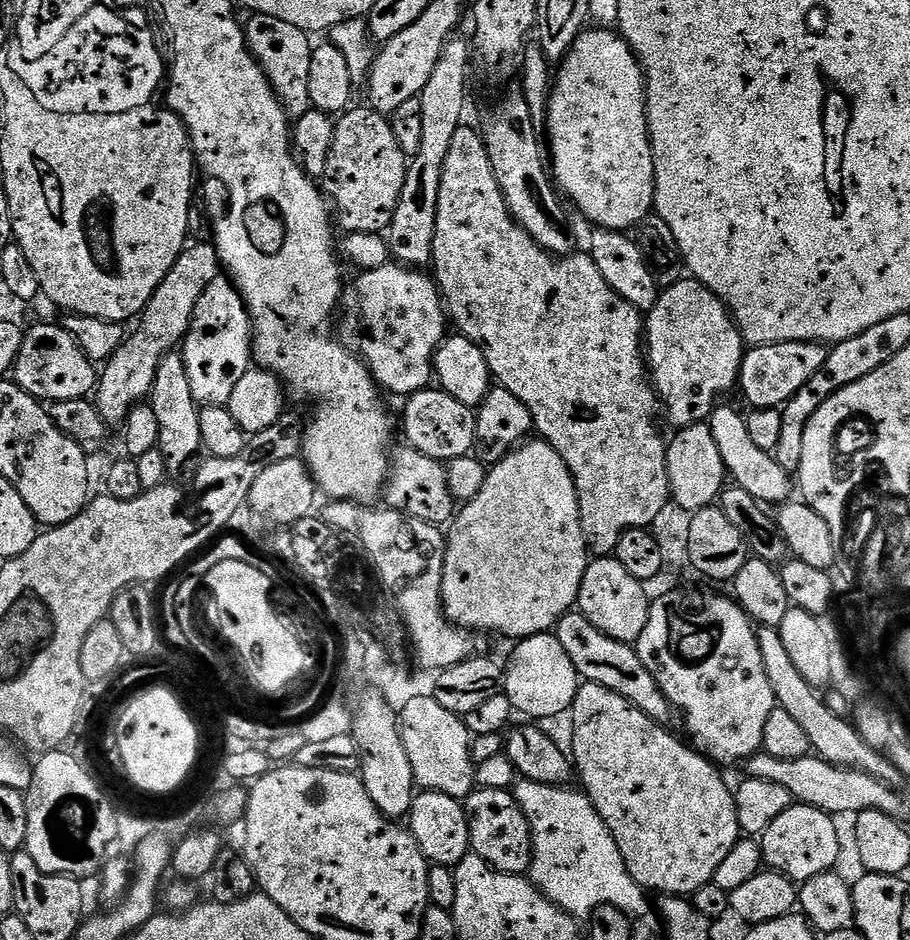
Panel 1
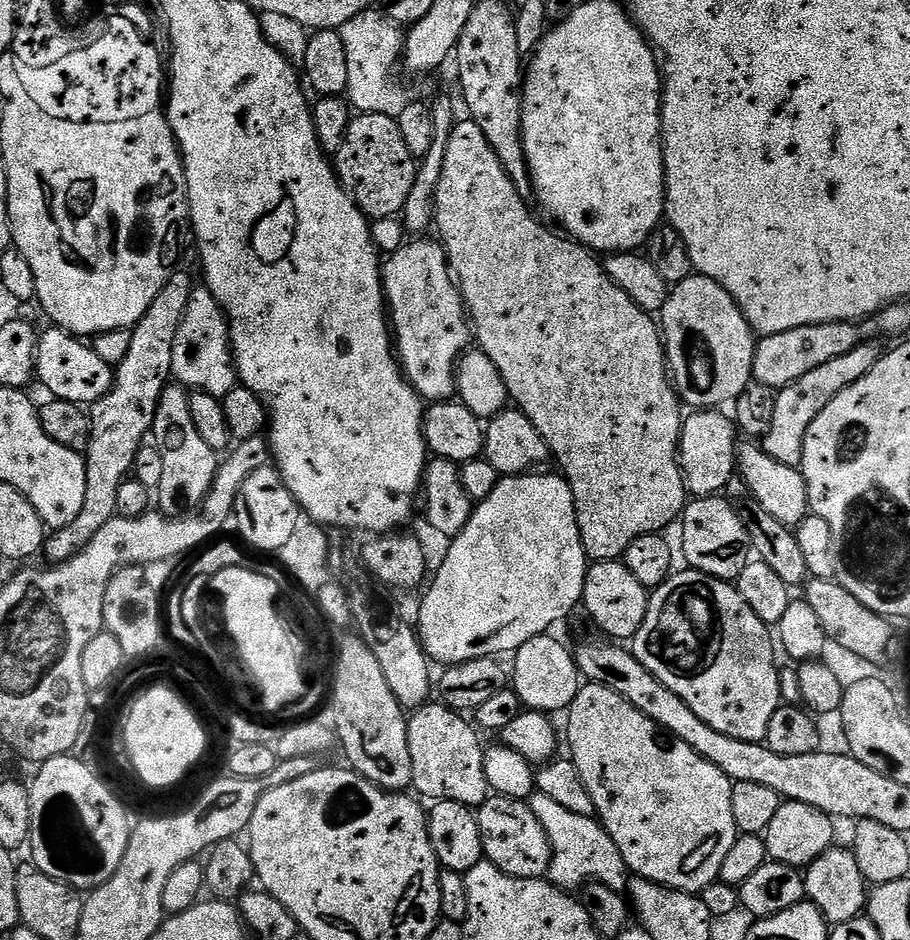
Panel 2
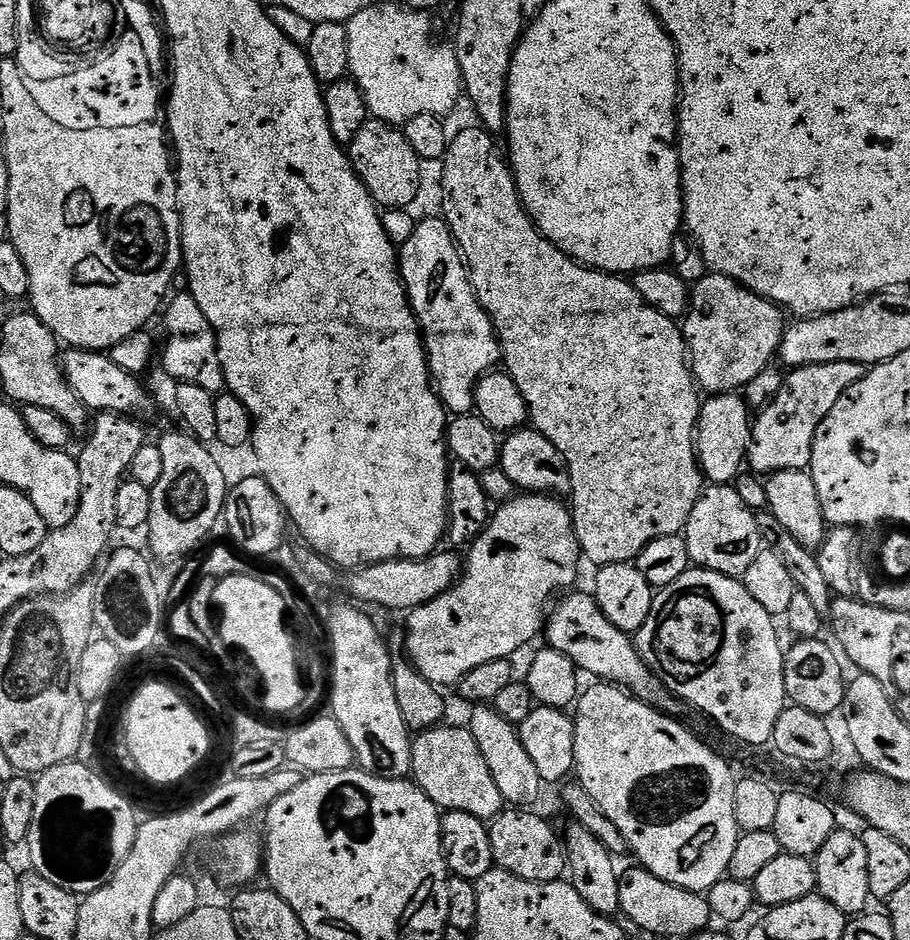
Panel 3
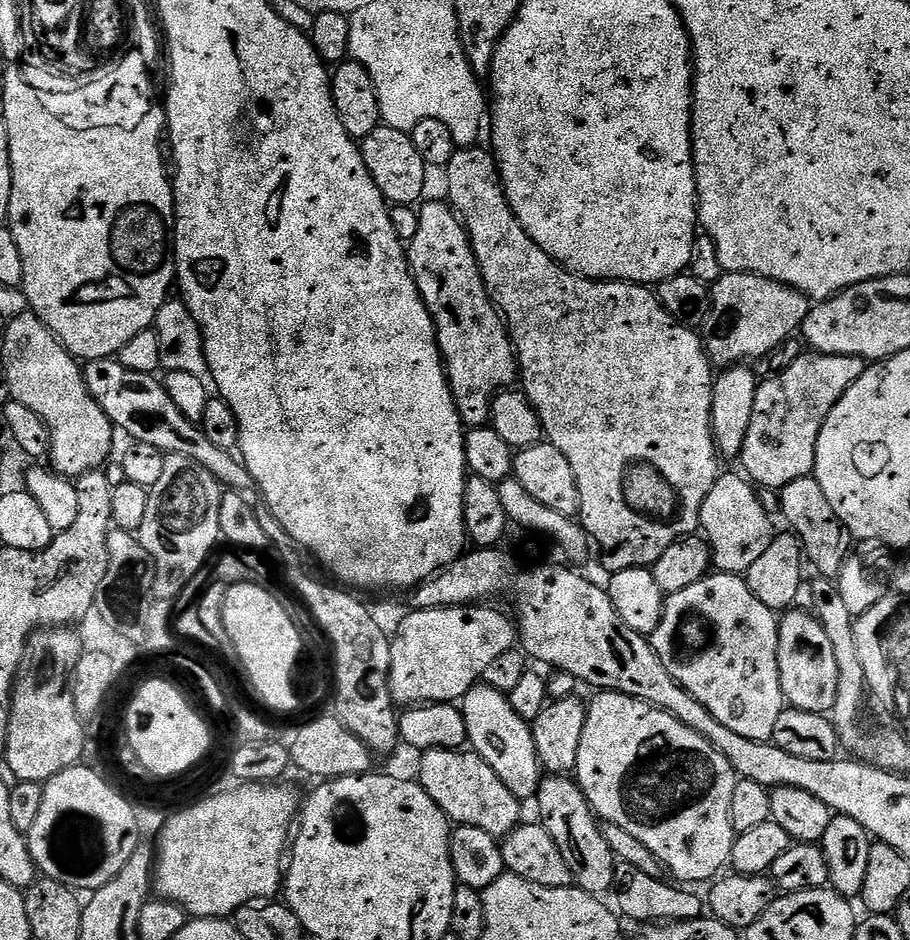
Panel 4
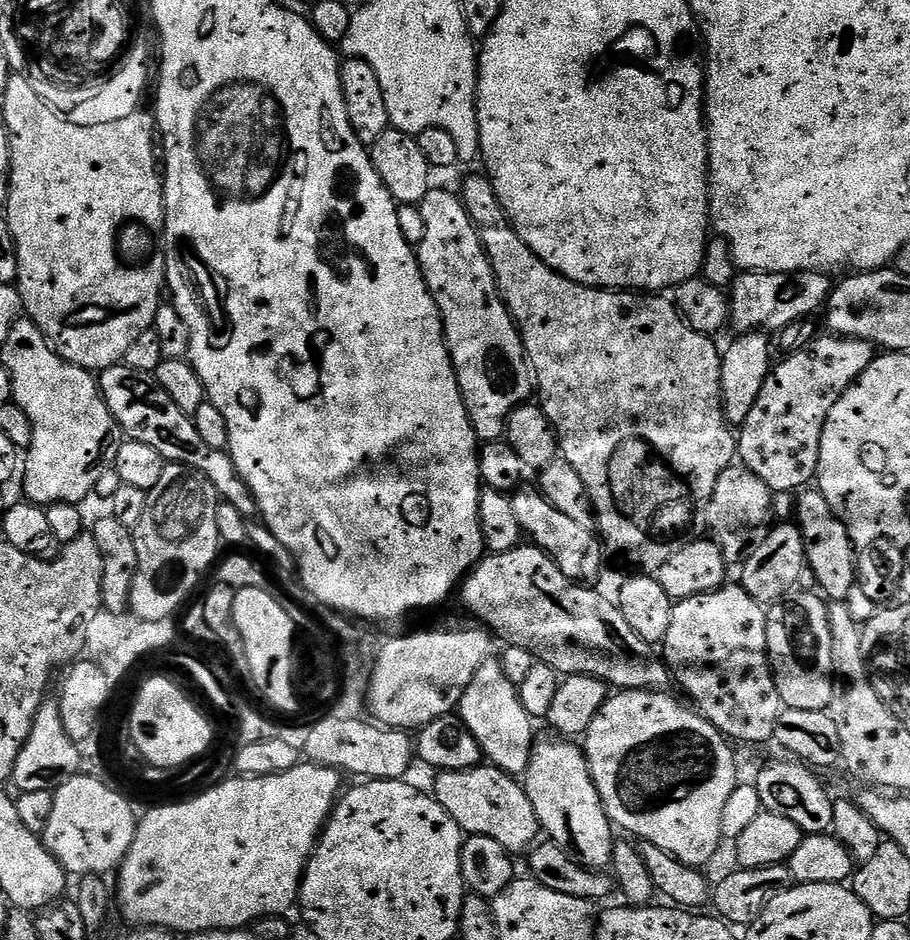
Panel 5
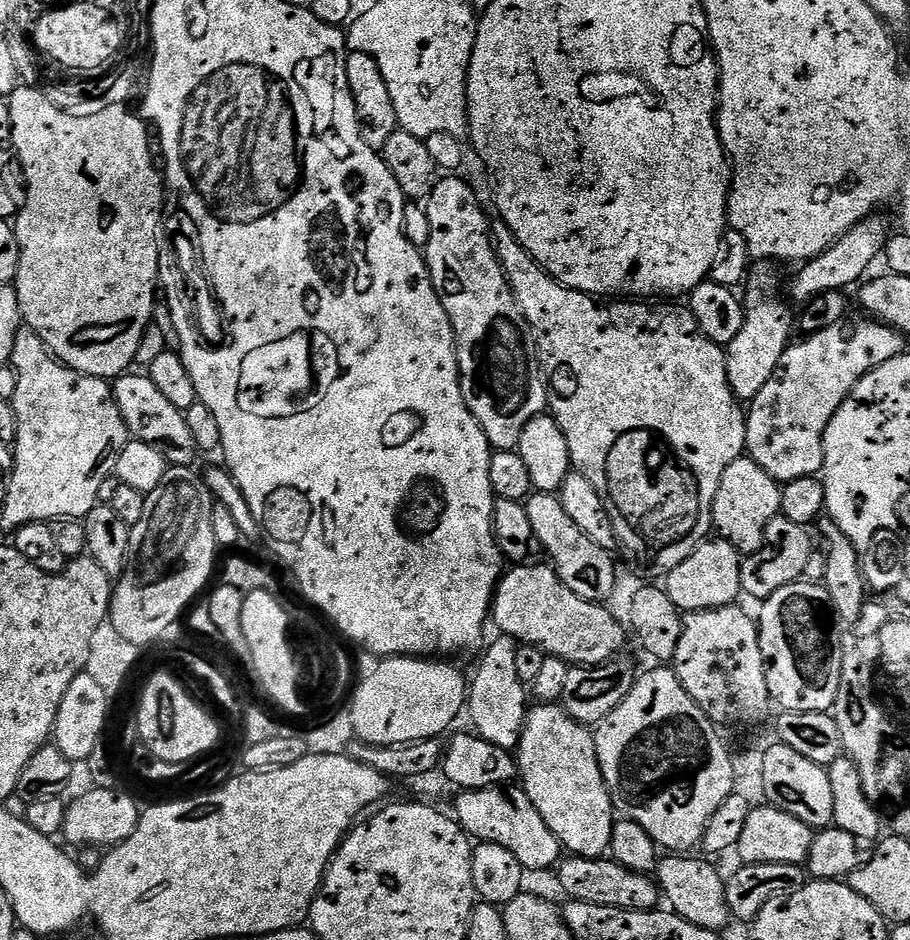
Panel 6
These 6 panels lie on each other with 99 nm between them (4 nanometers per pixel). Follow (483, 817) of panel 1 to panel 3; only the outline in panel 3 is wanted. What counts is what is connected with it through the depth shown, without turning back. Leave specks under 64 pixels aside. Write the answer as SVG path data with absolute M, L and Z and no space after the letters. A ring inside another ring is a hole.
M509 807L488 824L490 846L495 867L506 870L526 882L554 882L568 870L565 841L556 832L548 832L548 824L536 810Z

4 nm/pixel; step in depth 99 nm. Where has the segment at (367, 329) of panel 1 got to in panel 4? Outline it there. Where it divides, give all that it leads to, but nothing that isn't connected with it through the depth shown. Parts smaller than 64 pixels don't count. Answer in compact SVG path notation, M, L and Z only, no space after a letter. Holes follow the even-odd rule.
M432 200L421 203L418 208L420 221L418 234L407 245L408 266L416 279L418 290L428 304L432 321L436 324L436 341L440 343L440 355L444 358L444 367L448 373L448 384L458 406L460 420L469 429L482 428L489 423L492 414L492 402L499 392L511 389L518 380L518 357L512 347L512 338L500 315L499 308L492 302L488 288L480 273L468 230L459 216L447 203Z

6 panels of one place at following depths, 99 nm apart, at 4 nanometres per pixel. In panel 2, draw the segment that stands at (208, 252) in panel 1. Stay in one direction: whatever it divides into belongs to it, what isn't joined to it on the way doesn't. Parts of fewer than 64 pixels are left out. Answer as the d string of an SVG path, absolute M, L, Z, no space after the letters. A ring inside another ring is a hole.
M173 271L172 277L166 282L166 286L162 286L162 290L158 290L158 298L154 298L154 302L150 302L150 310L146 310L144 317L136 323L135 328L131 329L130 351L127 352L126 358L122 358L120 364L115 365L112 389L97 404L91 405L92 429L90 430L88 450L84 456L86 502L82 502L82 510L79 512L78 518L74 518L74 522L70 522L70 526L55 529L45 539L42 552L45 557L49 556L49 561L69 560L71 556L78 554L92 541L92 536L98 534L98 530L102 530L102 526L106 526L106 522L115 520L117 517L116 507L119 486L132 472L138 450L149 439L152 423L156 417L158 398L164 393L166 387L164 379L168 380L172 375L171 362L173 361L174 338L182 324L183 315L186 314L187 310L187 302L190 301L194 289L194 282L191 278L180 271Z

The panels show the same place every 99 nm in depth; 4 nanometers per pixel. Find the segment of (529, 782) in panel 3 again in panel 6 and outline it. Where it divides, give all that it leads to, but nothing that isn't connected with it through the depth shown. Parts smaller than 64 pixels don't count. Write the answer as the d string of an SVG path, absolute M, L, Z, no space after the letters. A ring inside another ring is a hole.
M499 633L485 650L469 683L469 693L466 697L466 712L474 724L477 735L496 746L509 750L515 749L520 742L520 730L527 715L528 690L515 669L515 655L519 643L512 636Z

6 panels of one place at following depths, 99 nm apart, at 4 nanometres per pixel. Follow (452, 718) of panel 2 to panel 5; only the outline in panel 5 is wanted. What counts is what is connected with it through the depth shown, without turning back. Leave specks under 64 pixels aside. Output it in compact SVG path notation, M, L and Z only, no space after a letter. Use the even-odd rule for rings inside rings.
M481 766L471 770L458 770L457 772L442 772L435 777L436 801L444 807L446 814L458 822L461 832L468 836L489 836L498 842L498 846L505 848L510 854L527 853L537 843L542 829L538 822L538 814L534 814L534 806L530 806L530 798L526 794L523 783L515 775L508 775L495 766Z

